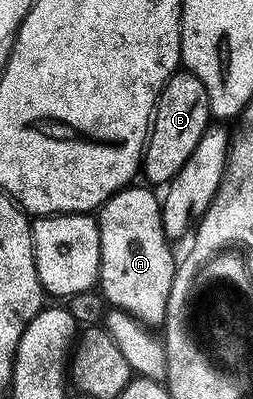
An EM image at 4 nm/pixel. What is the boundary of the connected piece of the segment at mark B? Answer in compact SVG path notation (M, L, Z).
M187 70L174 74L165 86L161 100L155 110L155 119L151 125L150 140L147 143L146 157L143 159L143 173L152 182L151 185L169 185L181 172L196 147L203 139L204 132L212 122L210 97L199 78Z

